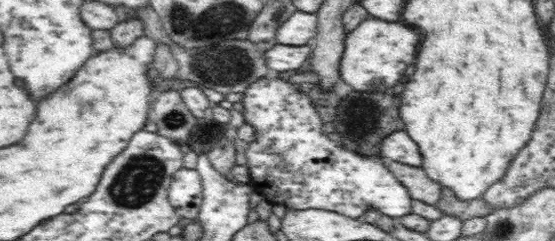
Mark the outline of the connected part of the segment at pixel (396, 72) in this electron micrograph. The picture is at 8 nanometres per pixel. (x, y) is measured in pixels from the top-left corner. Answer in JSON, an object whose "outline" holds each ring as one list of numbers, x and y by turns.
{"outline":[[372,17,364,19,345,38,344,52,338,64,338,75,354,91,373,91,375,88,392,87,408,76,404,72,408,66,414,64,420,42,422,32,414,30,401,20,386,22,384,19]]}

